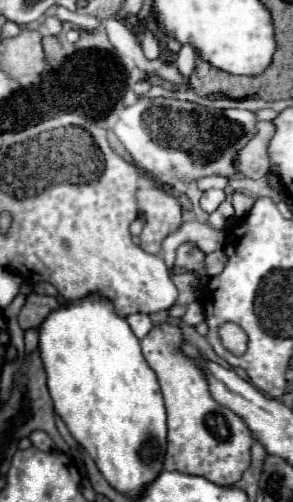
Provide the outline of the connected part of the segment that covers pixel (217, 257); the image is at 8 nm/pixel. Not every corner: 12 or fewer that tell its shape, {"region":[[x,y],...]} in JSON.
{"region":[[222,251],[206,255],[206,273],[210,277],[222,271],[226,257]]}

